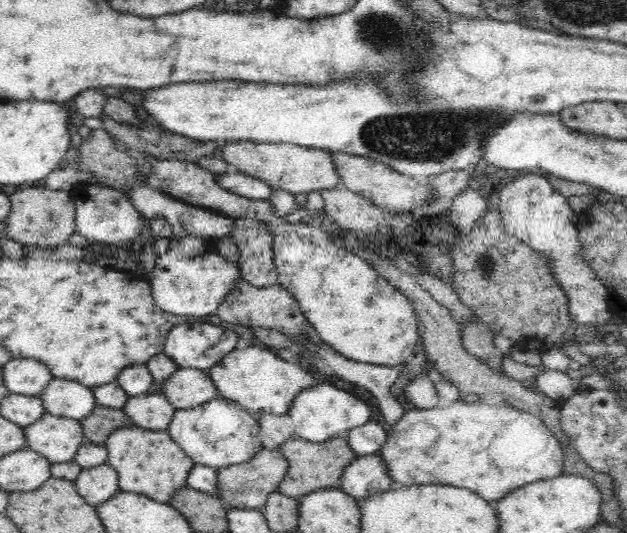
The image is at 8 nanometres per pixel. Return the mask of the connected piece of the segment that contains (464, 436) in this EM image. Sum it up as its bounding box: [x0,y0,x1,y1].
[378,399,564,501]

